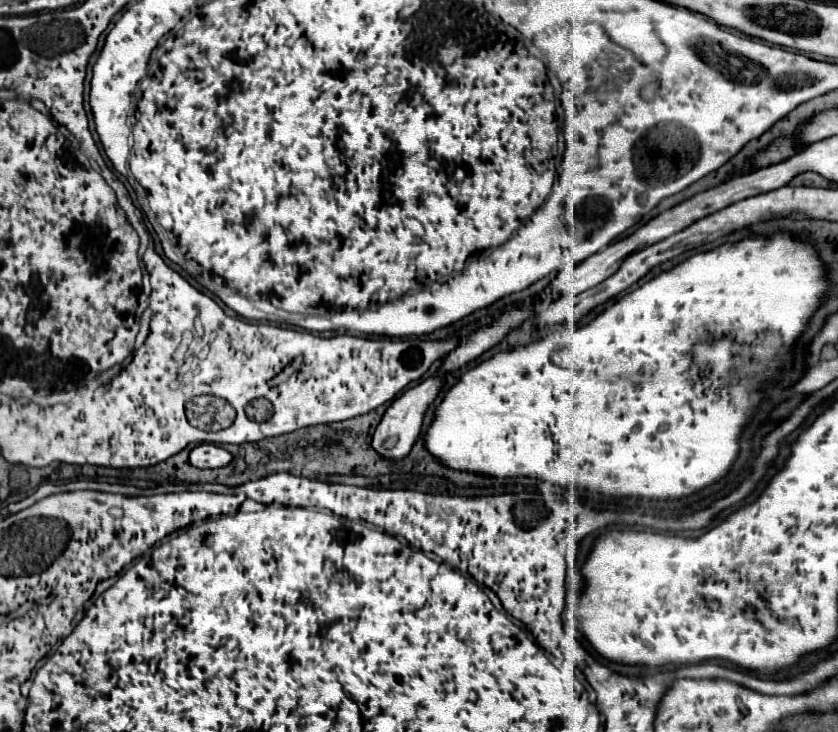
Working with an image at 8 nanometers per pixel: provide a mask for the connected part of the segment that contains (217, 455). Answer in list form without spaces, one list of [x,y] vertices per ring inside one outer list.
[[[199,444],[189,452],[189,464],[195,468],[221,468],[231,462],[231,454],[215,444]]]

